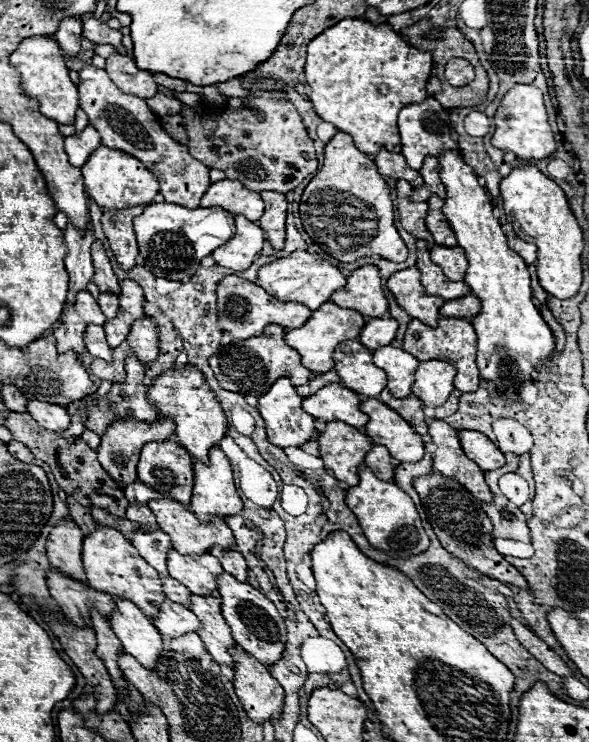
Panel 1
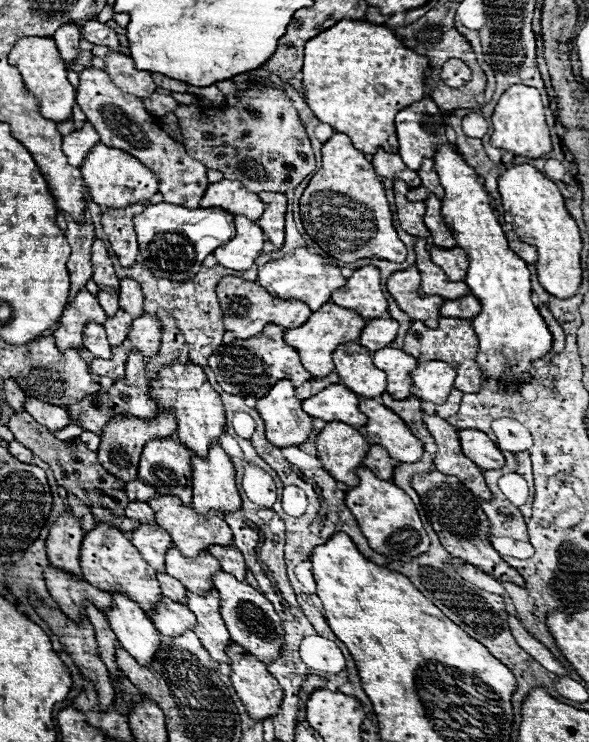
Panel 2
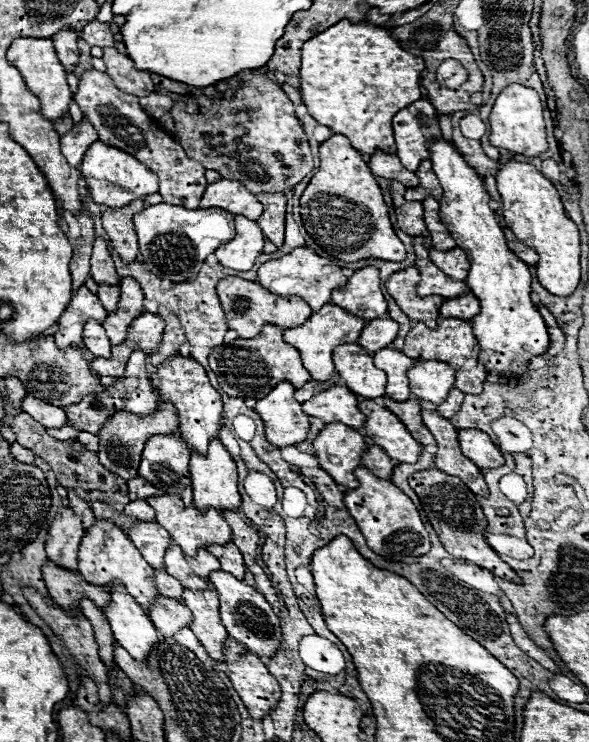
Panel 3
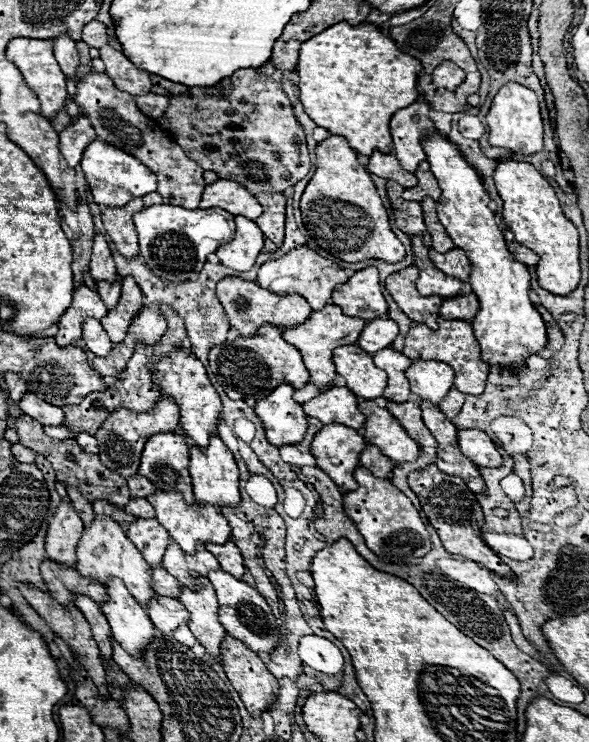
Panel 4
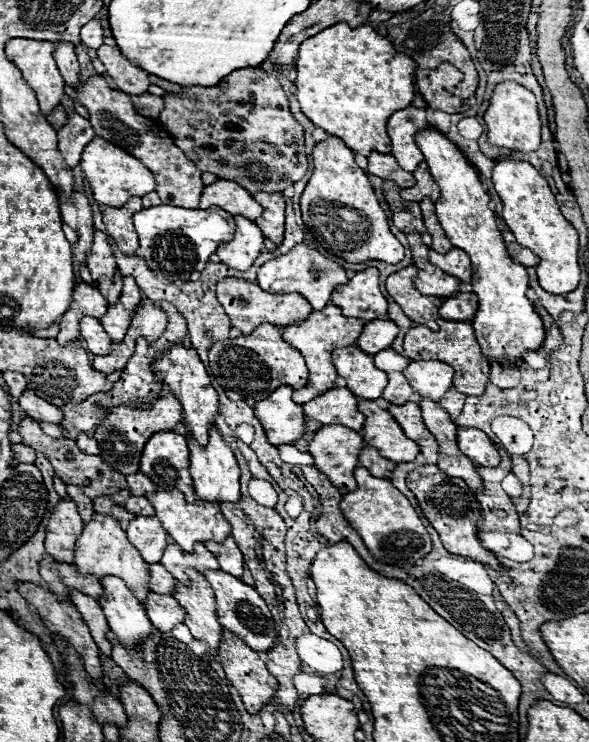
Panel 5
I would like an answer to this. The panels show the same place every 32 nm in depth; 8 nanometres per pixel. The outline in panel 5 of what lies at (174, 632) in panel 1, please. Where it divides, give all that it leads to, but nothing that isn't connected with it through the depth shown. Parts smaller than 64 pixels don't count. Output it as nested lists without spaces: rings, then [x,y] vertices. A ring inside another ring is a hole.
[[[148,594],[144,608],[148,612],[150,622],[160,632],[170,632],[178,622],[184,622],[184,608],[172,596]]]

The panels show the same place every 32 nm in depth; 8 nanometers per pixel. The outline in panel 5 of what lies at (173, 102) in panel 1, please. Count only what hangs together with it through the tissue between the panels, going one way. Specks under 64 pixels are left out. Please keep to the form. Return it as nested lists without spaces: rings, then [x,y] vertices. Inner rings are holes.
[[[144,94],[144,96],[130,96],[134,108],[148,118],[156,118],[162,110],[162,98],[154,96],[154,94]]]

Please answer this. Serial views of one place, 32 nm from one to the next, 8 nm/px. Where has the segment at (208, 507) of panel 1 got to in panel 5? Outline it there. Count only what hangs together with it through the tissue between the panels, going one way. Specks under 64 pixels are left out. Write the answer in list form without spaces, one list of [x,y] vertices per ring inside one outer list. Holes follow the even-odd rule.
[[[216,426],[210,428],[208,444],[200,446],[190,432],[186,432],[188,448],[190,448],[190,474],[196,486],[198,500],[206,502],[236,502],[240,500],[240,468],[234,456],[234,450],[228,442],[224,442],[224,436]]]

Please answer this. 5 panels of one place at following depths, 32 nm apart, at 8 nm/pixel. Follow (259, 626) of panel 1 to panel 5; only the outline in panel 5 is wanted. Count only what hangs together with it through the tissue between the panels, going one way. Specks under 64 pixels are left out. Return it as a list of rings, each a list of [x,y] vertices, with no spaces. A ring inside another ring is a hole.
[[[208,570],[208,572],[204,572],[204,576],[206,576],[206,580],[210,582],[210,586],[214,590],[218,622],[224,628],[232,630],[248,646],[252,646],[252,650],[266,652],[276,642],[276,628],[274,628],[270,610],[268,610],[266,602],[258,596],[258,592],[252,586],[244,584],[240,578],[236,578],[232,574],[224,574],[222,570]]]

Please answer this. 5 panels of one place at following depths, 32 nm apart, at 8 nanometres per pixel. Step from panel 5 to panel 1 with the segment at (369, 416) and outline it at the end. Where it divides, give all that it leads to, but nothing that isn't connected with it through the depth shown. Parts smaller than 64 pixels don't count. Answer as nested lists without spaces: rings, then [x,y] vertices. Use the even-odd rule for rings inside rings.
[[[366,398],[360,404],[360,410],[368,414],[366,436],[374,444],[382,444],[388,448],[390,456],[400,462],[418,462],[424,454],[424,442],[418,434],[386,404],[378,402],[376,398]]]

